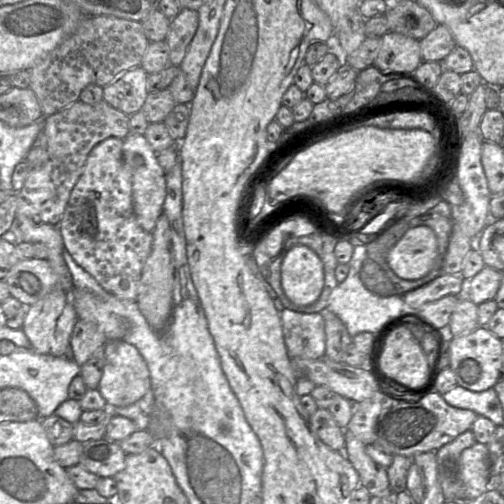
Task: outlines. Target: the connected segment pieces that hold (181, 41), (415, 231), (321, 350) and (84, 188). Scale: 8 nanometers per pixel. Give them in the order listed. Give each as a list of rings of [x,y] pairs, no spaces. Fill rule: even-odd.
[[[181,9],[178,15],[171,20],[165,42],[169,46],[169,58],[172,66],[179,66],[182,63],[198,24],[199,14],[196,10],[191,9]]]
[[[418,226],[409,229],[389,251],[387,262],[398,277],[419,280],[432,270],[437,252],[435,232],[430,227]]]
[[[285,308],[280,317],[284,342],[291,359],[318,359],[325,356],[324,313],[305,313]]]
[[[110,137],[91,150],[84,170],[71,192],[59,230],[64,247],[74,261],[94,277],[106,292],[119,299],[136,301],[142,270],[152,250],[153,235],[139,225],[134,213],[132,173],[122,159],[123,141]]]

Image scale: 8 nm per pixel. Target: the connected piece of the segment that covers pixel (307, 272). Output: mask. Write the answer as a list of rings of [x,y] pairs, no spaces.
[[[306,245],[292,247],[282,261],[281,284],[295,305],[315,303],[324,286],[324,266],[318,254]]]

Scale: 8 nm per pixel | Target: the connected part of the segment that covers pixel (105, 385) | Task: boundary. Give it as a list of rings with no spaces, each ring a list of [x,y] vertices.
[[[123,340],[107,341],[103,347],[105,364],[98,391],[110,407],[127,407],[140,400],[151,389],[148,366],[137,348]]]

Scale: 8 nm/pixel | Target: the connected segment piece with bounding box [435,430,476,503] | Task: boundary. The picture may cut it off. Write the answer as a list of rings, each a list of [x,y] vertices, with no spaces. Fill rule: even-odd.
[[[467,430],[435,452],[439,483],[446,501],[465,503],[465,486],[460,477],[459,462],[463,450],[475,443],[473,432]]]

